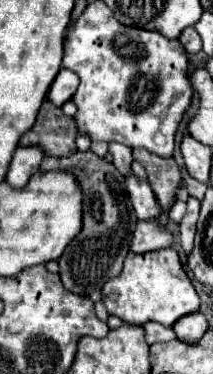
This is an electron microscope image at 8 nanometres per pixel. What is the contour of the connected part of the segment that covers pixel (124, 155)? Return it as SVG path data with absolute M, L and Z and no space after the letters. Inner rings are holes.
M111 143L109 145L109 153L113 155L113 165L119 169L119 173L123 177L129 177L133 173L131 171L131 163L133 163L131 149L127 145L121 145L121 143Z

